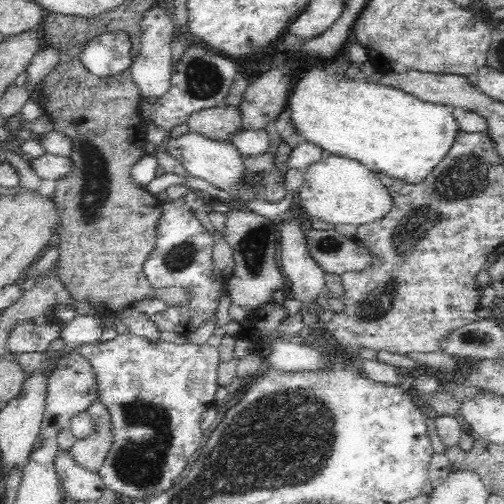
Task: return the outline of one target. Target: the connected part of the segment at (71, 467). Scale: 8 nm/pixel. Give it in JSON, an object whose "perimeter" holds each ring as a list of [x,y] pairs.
{"perimeter":[[[59,446],[54,456],[54,468],[65,498],[75,501],[98,500],[104,492],[106,486],[99,473],[80,466],[69,452]]]}

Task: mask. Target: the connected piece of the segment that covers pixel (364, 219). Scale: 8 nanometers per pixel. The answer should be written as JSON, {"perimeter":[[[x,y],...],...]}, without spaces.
{"perimeter":[[[325,155],[304,172],[304,184],[298,192],[302,211],[307,216],[334,225],[360,227],[362,224],[384,219],[394,202],[375,174],[376,172],[356,160]]]}

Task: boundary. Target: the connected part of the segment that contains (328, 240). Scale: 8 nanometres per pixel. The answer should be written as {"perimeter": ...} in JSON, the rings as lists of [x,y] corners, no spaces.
{"perimeter":[[[309,228],[307,232],[307,242],[309,242],[310,256],[325,270],[338,276],[346,272],[362,272],[375,261],[375,254],[371,248],[360,246],[354,241],[354,238],[348,238],[340,235],[335,230],[316,230]]]}

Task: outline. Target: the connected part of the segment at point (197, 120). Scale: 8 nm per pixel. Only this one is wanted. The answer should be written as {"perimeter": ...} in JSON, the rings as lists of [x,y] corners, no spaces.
{"perimeter":[[[224,102],[214,108],[192,113],[187,125],[190,132],[198,132],[210,140],[226,141],[230,134],[241,130],[242,115],[238,106]]]}

